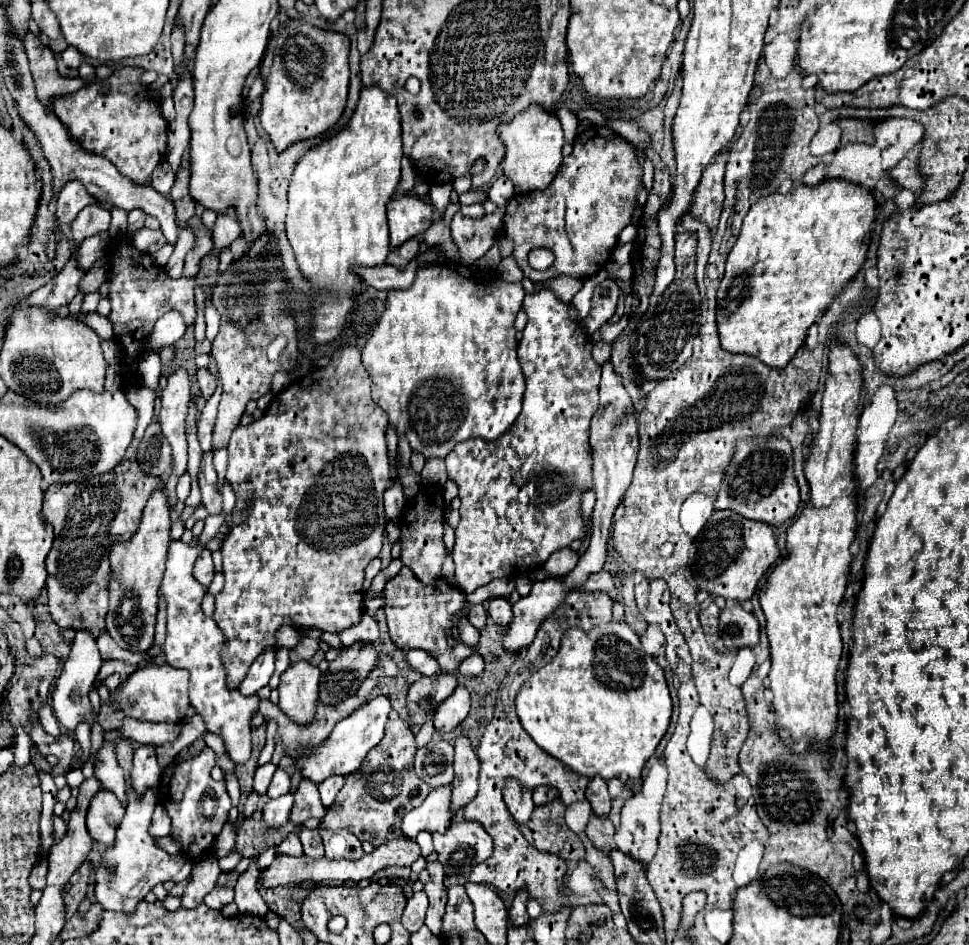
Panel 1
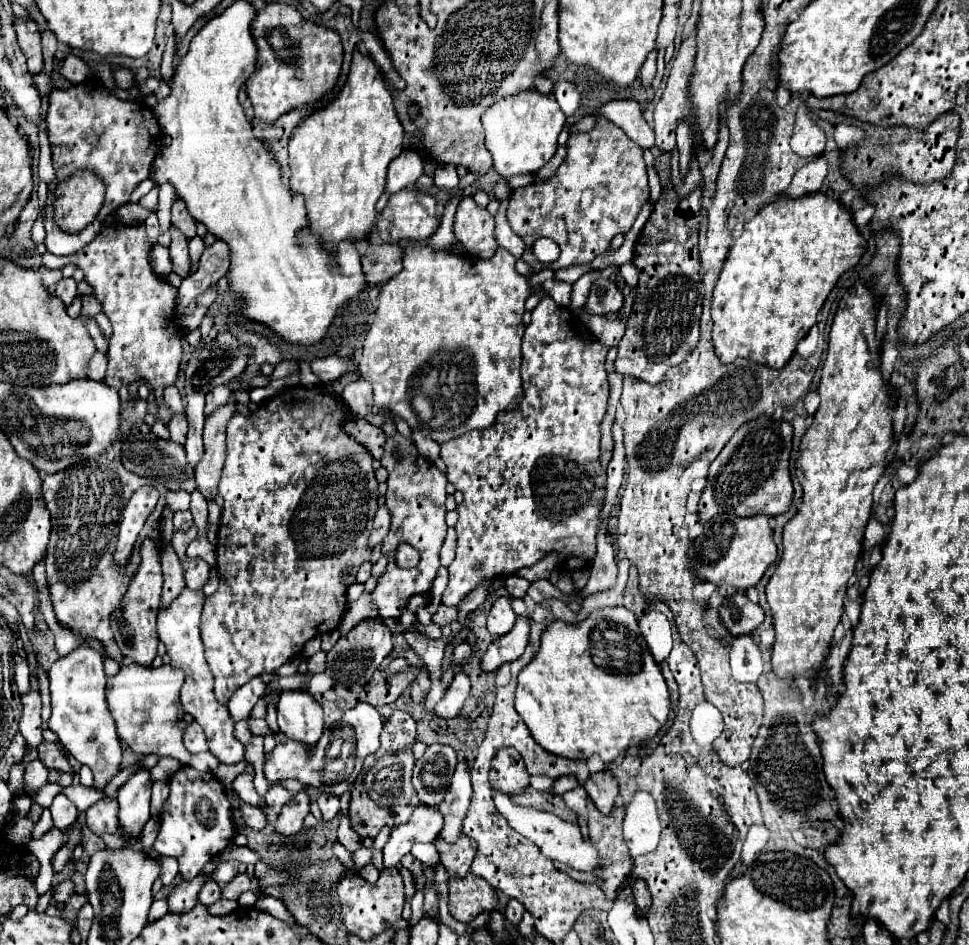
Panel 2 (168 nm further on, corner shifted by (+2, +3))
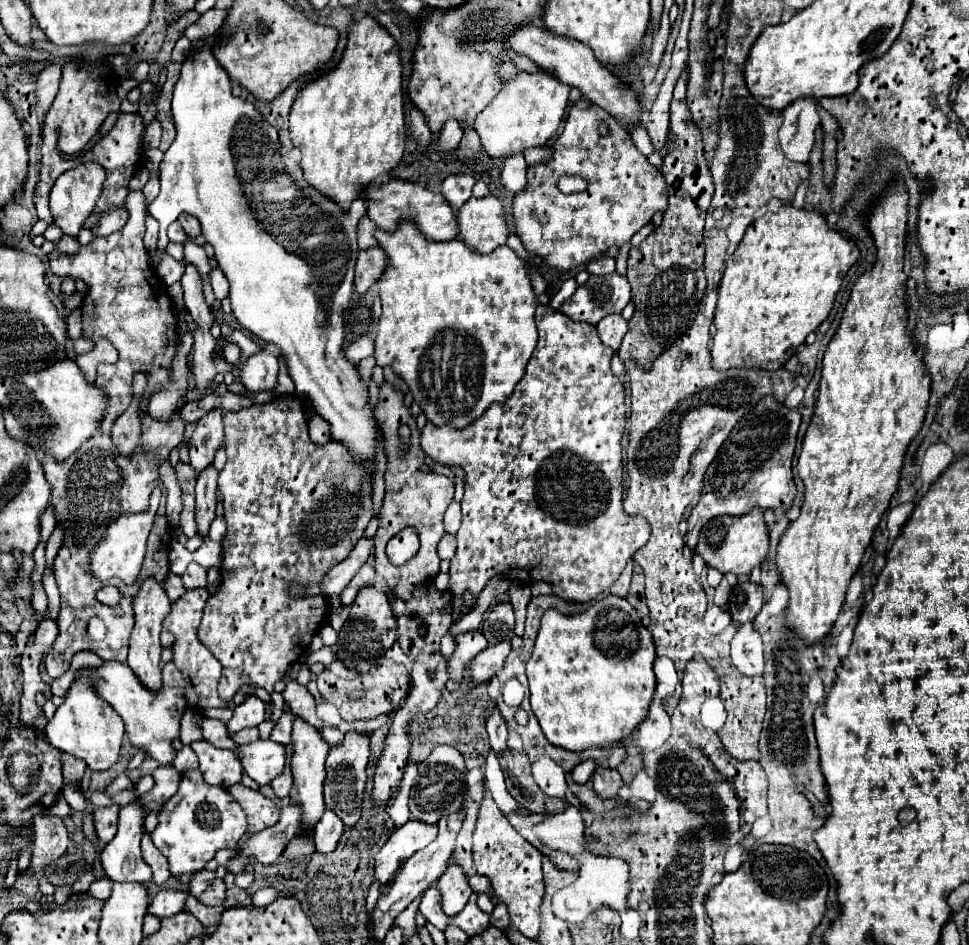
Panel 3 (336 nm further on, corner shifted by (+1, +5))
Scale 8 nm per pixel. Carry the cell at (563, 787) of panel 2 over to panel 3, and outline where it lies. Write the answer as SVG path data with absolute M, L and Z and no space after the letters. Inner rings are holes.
M586 760L586 762L582 762L580 766L576 766L576 768L572 770L572 778L574 778L574 782L584 784L584 782L592 776L594 770L596 770L596 762L594 762L594 760Z

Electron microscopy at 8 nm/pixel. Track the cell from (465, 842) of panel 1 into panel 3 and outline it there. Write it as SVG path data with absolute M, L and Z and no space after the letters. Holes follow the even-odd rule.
M450 864L446 872L438 878L436 888L442 896L440 904L446 916L456 916L458 912L464 910L472 896L472 888L468 886L468 878L462 874L462 868L456 864Z

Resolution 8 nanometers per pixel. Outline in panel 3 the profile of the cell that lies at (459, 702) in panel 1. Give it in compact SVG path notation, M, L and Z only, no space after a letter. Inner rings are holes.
M470 630L470 632L458 634L454 638L454 642L456 642L456 648L448 662L448 682L446 682L446 690L450 690L450 692L460 686L466 664L488 646L488 642L480 630Z

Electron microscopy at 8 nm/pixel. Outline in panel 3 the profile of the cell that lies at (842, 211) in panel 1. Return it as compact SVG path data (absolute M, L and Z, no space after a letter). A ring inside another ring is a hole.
M782 206L778 212L766 212L764 216L756 218L754 224L746 230L742 242L738 244L738 248L734 250L734 254L730 256L730 260L726 262L726 268L724 268L724 274L722 274L722 280L720 280L720 290L718 290L718 304L716 304L716 316L714 316L714 326L716 326L716 334L712 338L712 366L716 370L728 370L728 368L762 368L762 370L778 370L782 368L788 358L794 356L796 348L800 344L804 344L806 336L810 332L814 332L830 314L832 306L834 306L834 300L836 300L836 294L840 290L840 284L842 284L842 278L848 274L848 270L852 268L852 264L858 260L860 252L858 248L848 242L840 232L832 230L824 216L818 214L818 212L804 212L802 208L794 208L794 206Z

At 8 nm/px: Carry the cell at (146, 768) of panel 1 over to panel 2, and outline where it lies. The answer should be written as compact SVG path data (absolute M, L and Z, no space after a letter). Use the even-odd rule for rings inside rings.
M139 766L127 782L119 788L119 824L125 836L137 838L149 820L149 800L151 800L151 772Z

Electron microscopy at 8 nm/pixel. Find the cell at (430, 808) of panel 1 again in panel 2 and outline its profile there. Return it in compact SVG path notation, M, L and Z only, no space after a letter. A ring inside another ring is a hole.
M417 806L407 824L391 830L391 838L383 850L385 868L397 868L415 842L433 842L441 828L443 818L435 806Z

